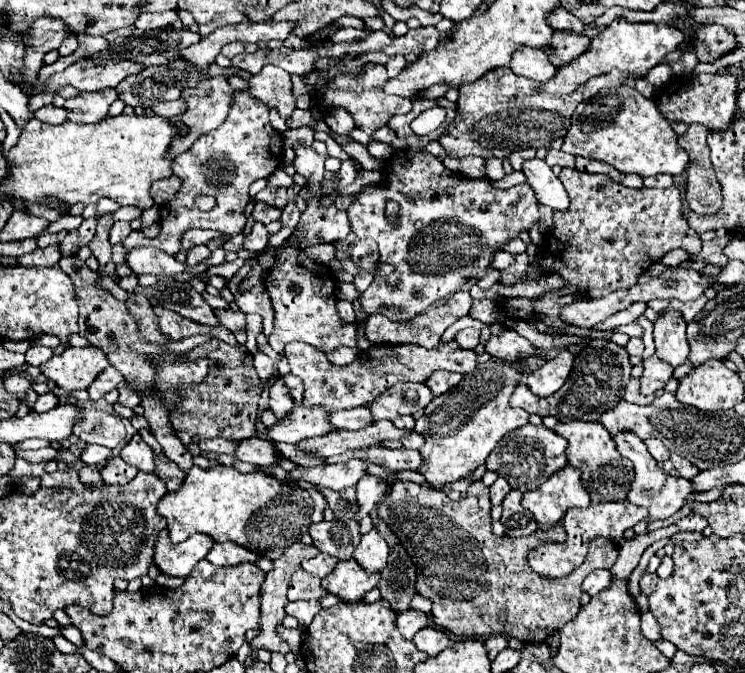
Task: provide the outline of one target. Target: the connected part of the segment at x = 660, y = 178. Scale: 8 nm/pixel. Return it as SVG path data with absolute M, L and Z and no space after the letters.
M654 175L654 177L644 177L646 187L670 187L674 185L674 179L670 175Z

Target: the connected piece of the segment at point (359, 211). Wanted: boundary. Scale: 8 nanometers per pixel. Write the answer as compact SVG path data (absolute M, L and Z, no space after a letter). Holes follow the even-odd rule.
M440 97L434 101L428 99L412 99L414 107L410 113L406 115L394 115L388 125L396 131L396 135L400 139L404 139L408 143L406 149L402 151L394 151L394 155L386 161L384 165L384 173L386 179L380 183L372 183L368 185L368 189L350 205L348 215L350 215L350 227L358 237L370 237L378 243L380 249L380 263L390 263L394 265L394 273L386 275L386 277L374 277L372 283L384 285L388 287L388 293L372 293L372 285L360 295L360 305L362 309L370 315L370 313L382 313L384 317L388 317L390 321L410 321L416 315L420 315L426 307L430 307L432 303L436 303L438 299L444 299L460 289L464 289L464 285L468 285L470 281L474 281L476 277L482 277L484 271L490 267L490 259L496 251L500 251L500 247L518 237L522 229L530 229L538 219L538 203L534 199L532 187L528 187L528 183L516 185L512 189L500 191L496 189L488 179L466 179L466 177L450 177L448 169L434 157L428 153L420 153L420 149L436 139L436 133L430 135L416 135L410 129L410 123L422 113L422 105L440 105L446 109L446 121L452 121L456 115L456 103ZM384 201L396 201L400 205L400 221L398 225L390 225L388 217L384 213Z

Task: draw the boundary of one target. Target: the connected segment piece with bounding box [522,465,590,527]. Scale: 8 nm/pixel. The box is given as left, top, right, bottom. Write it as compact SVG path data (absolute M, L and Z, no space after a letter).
M566 465L552 475L538 491L524 493L522 507L530 511L538 525L552 527L562 521L570 507L588 507L590 497L582 487L580 471Z

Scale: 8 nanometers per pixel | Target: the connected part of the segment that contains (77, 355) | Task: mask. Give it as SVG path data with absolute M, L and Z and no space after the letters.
M70 347L66 349L62 355L54 355L48 363L40 365L40 371L44 377L48 377L50 381L54 381L64 393L72 393L76 389L88 389L90 383L108 367L108 357L104 355L104 351L100 351L98 347Z

